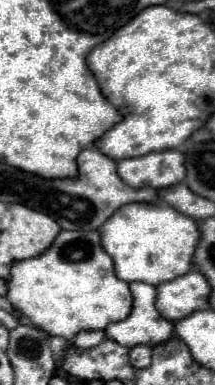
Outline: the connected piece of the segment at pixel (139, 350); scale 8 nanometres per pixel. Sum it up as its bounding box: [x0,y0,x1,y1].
[129,346,151,368]

